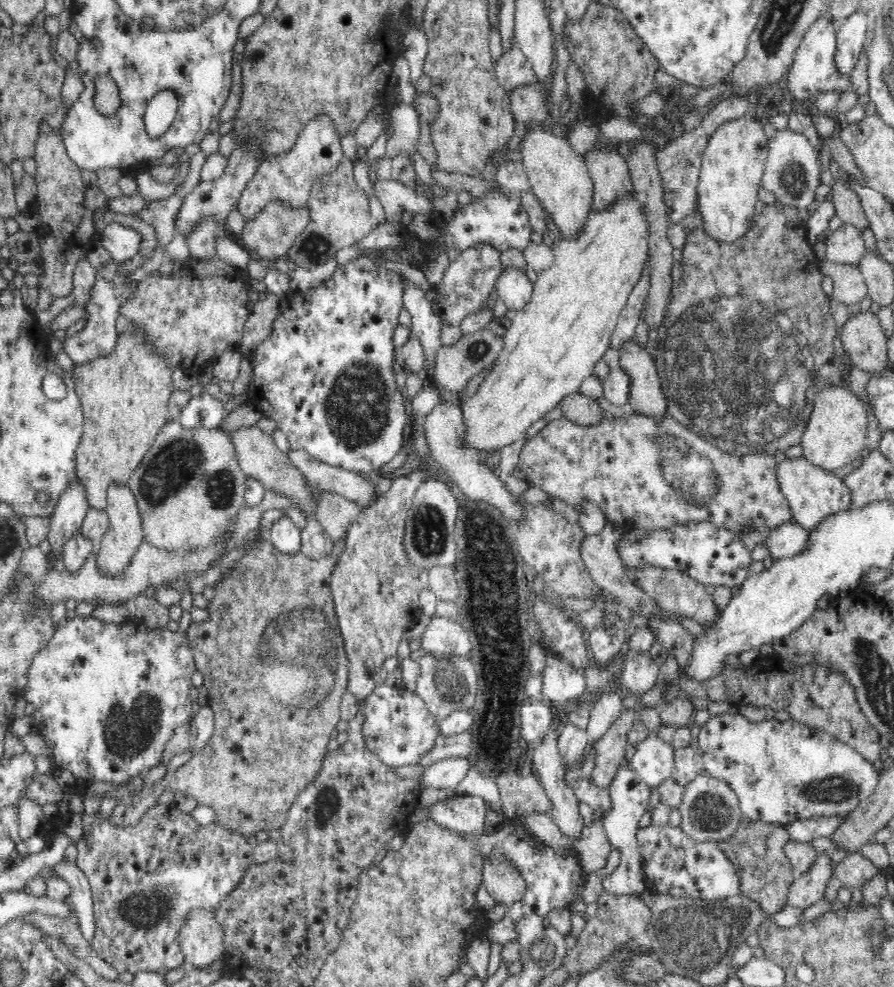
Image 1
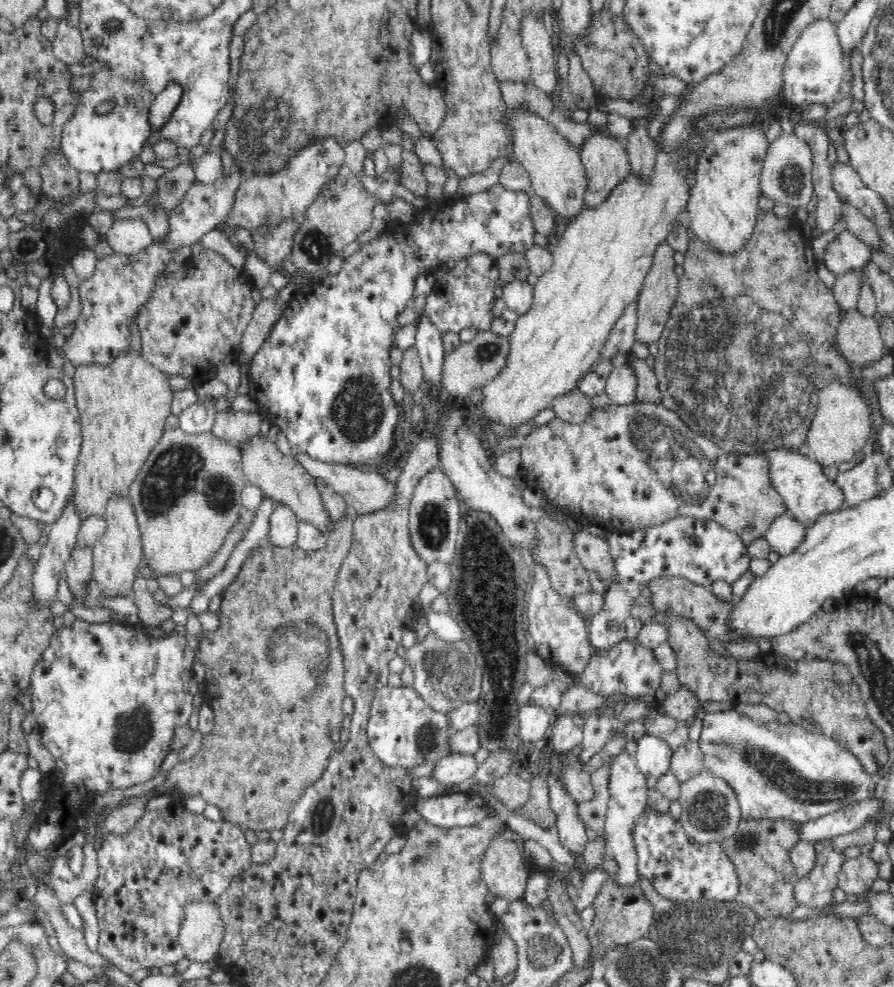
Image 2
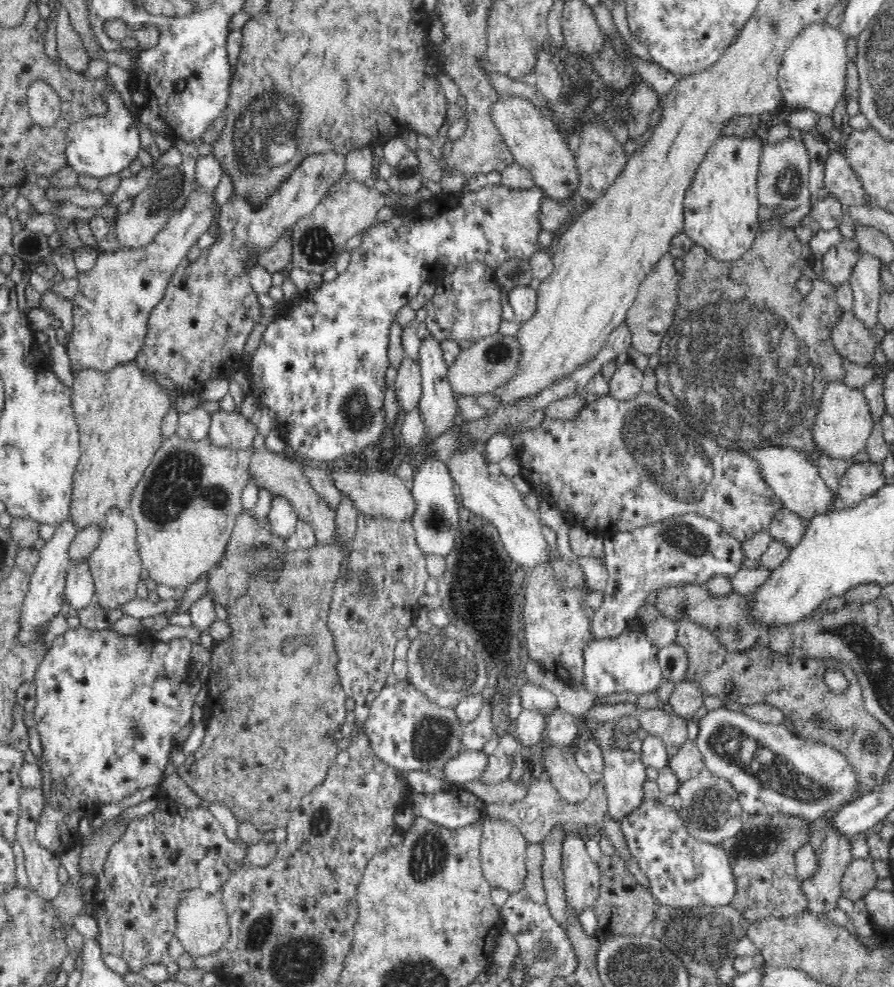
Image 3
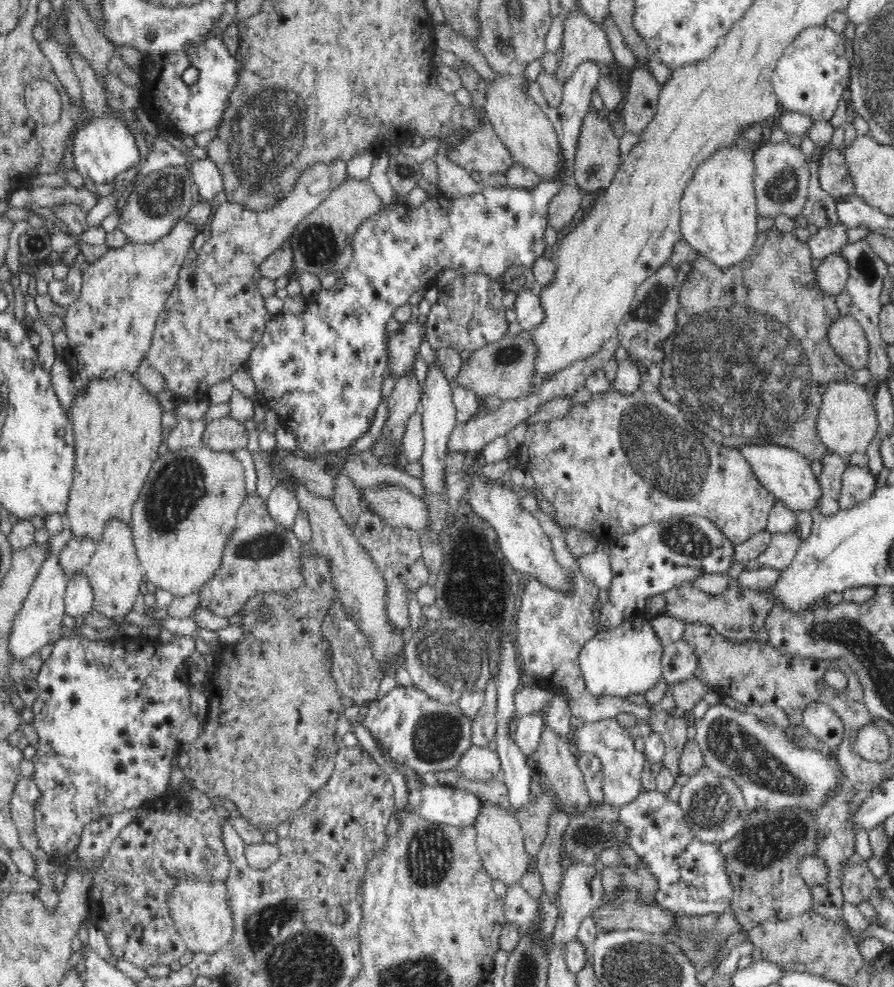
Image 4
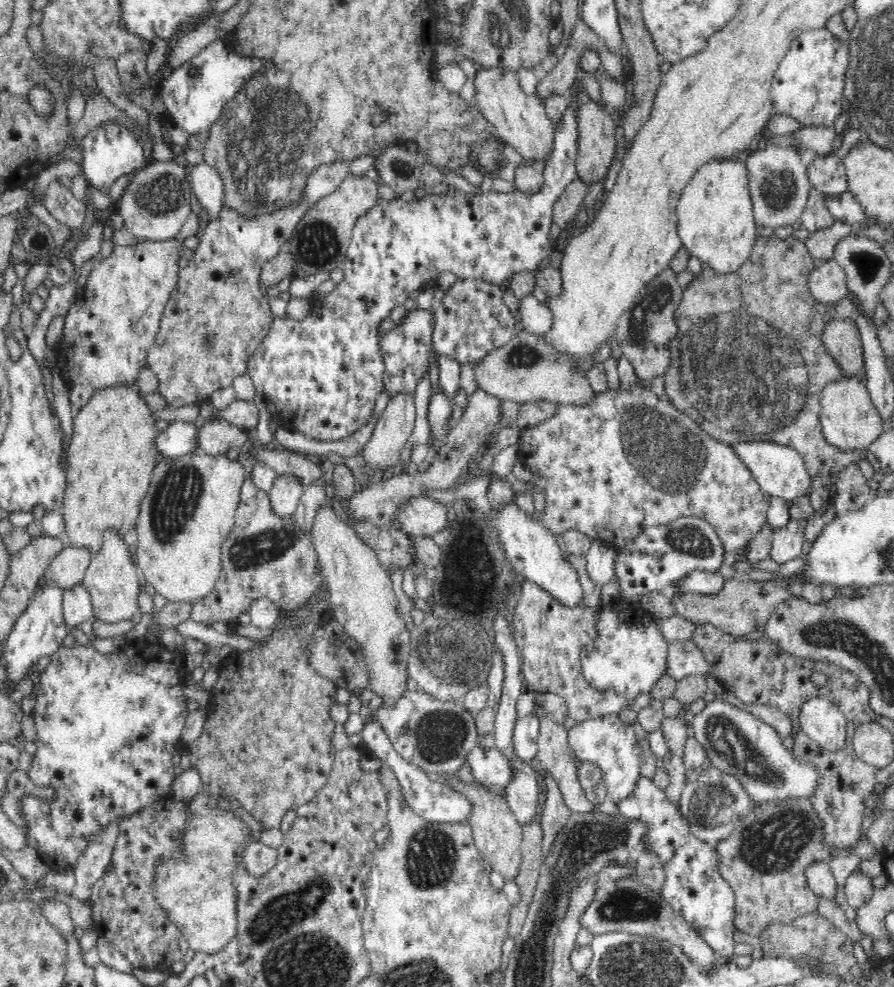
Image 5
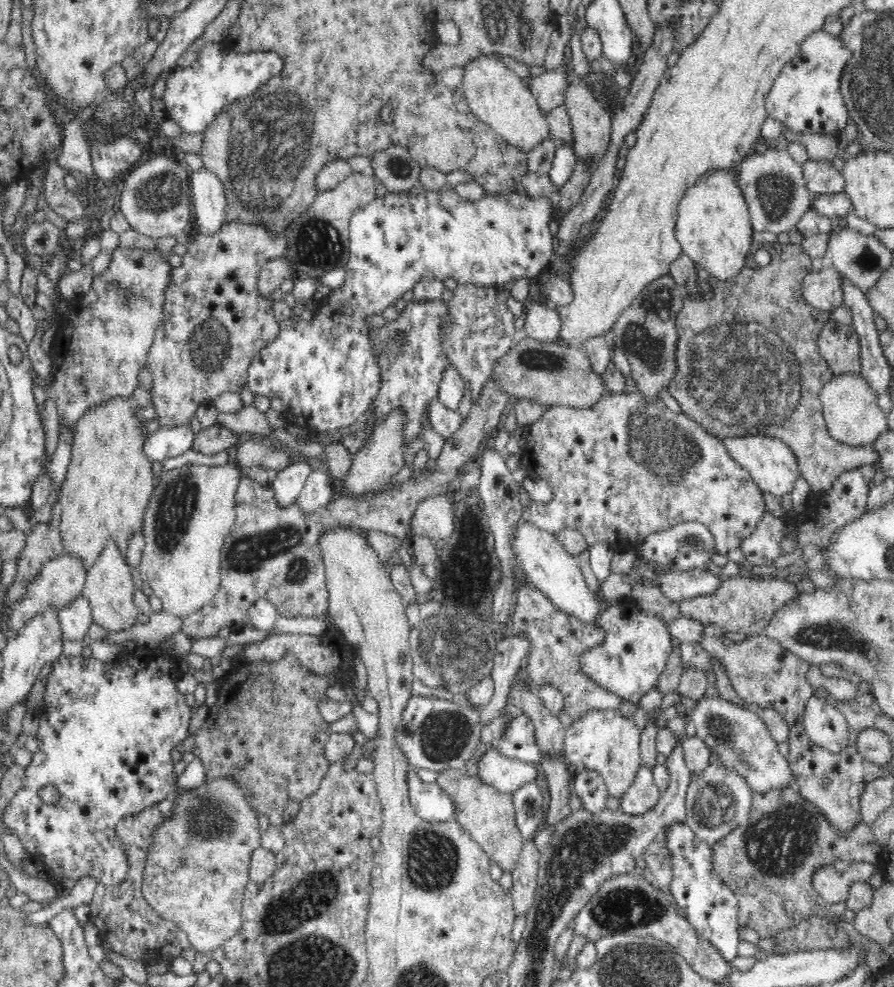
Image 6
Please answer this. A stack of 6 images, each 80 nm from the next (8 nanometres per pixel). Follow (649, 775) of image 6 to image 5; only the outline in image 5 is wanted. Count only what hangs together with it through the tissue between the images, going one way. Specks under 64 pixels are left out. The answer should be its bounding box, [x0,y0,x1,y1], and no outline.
[618,776,735,959]

